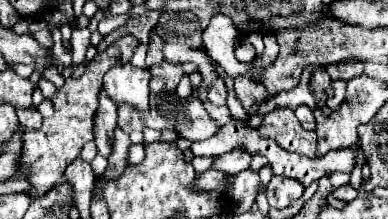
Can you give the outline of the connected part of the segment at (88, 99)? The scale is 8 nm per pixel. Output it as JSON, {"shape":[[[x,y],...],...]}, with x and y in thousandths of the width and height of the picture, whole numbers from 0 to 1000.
{"shape":[[[325,155],[289,192],[268,237],[247,247],[242,274],[227,283],[222,329],[201,365],[170,365],[170,384],[134,438],[144,521],[134,539],[119,539],[98,594],[62,603],[62,694],[52,721],[52,758],[62,767],[62,795],[82,840],[77,886],[88,904],[119,886],[144,831],[160,831],[170,758],[191,721],[201,721],[222,648],[242,639],[242,530],[253,502],[253,438],[263,420],[263,347],[278,329],[278,311],[325,292],[340,265],[345,219],[356,201],[361,183],[351,164]]]}

